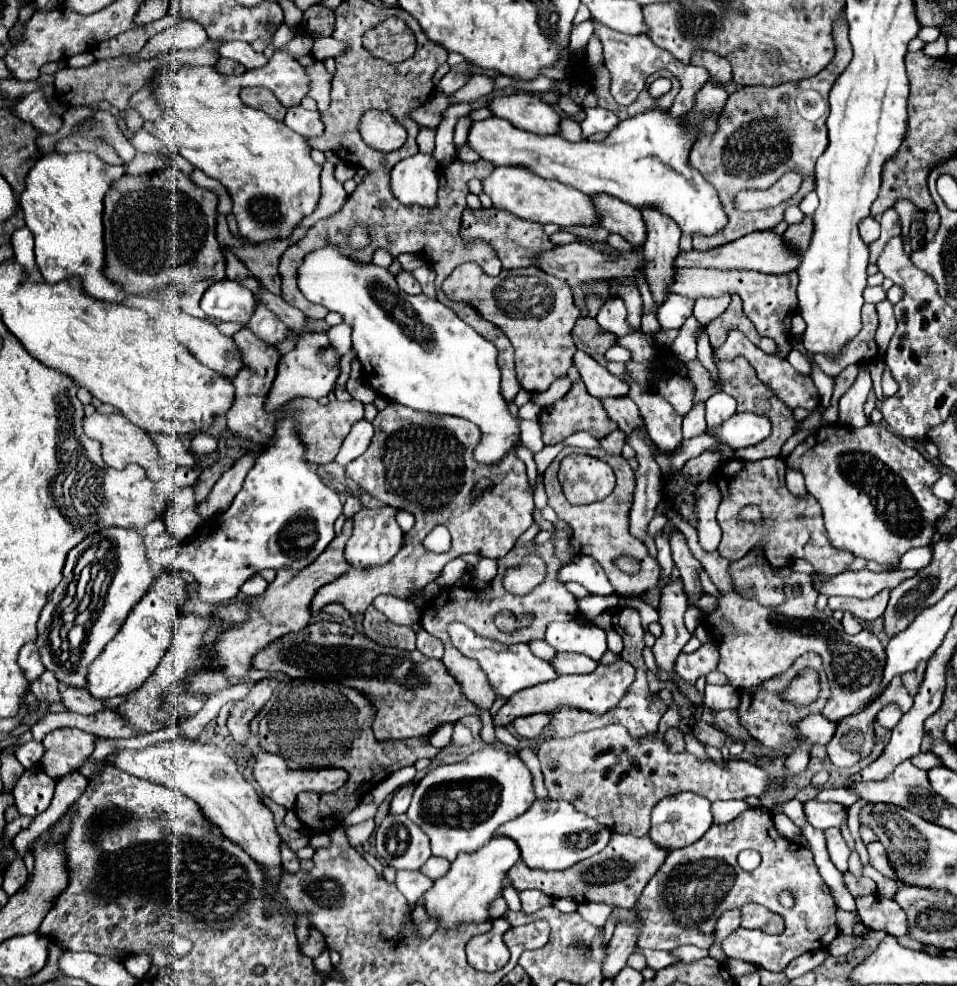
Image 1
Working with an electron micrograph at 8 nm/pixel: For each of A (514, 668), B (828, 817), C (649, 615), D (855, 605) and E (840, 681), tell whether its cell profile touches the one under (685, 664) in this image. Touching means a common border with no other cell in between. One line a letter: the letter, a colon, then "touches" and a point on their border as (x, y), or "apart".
A: apart
B: apart
C: apart
D: apart
E: touches (718, 653)

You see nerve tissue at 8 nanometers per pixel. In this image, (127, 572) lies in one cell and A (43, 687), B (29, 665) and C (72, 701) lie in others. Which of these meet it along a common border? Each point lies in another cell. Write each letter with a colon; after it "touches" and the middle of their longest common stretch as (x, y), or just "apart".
A: touches (53, 673)
B: touches (39, 655)
C: touches (71, 684)

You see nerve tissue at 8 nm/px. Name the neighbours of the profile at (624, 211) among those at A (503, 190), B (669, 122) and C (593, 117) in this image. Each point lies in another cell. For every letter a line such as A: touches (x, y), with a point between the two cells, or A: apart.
A: touches (597, 209)
B: touches (618, 198)
C: apart

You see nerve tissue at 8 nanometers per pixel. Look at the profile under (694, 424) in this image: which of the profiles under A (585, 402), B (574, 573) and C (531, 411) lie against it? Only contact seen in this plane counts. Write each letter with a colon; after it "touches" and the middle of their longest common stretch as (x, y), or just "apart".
A: apart
B: apart
C: apart

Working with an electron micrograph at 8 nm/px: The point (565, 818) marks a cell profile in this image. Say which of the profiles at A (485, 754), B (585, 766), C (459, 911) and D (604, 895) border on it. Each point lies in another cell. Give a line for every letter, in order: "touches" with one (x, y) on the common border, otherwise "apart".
A: touches (517, 816)
B: touches (582, 812)
C: touches (514, 840)
D: touches (569, 866)

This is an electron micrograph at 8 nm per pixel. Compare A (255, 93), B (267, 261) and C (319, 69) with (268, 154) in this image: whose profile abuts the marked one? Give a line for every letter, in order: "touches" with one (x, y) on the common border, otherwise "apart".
A: touches (260, 109)
B: touches (276, 239)
C: touches (308, 79)

